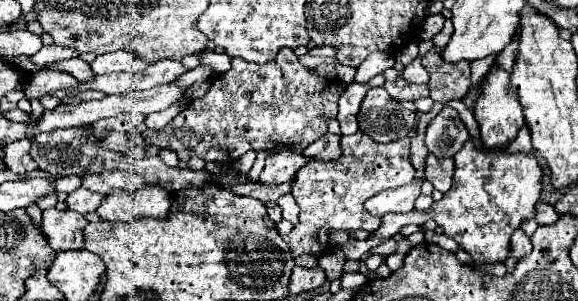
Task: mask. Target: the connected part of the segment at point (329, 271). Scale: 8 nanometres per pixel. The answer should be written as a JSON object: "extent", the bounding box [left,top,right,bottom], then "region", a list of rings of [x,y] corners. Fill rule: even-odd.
{"extent":[319,248,345,282],"region":[[[335,248],[335,250],[327,252],[323,258],[319,258],[319,268],[323,268],[329,282],[341,278],[343,264],[345,264],[345,254],[341,248]]]}

